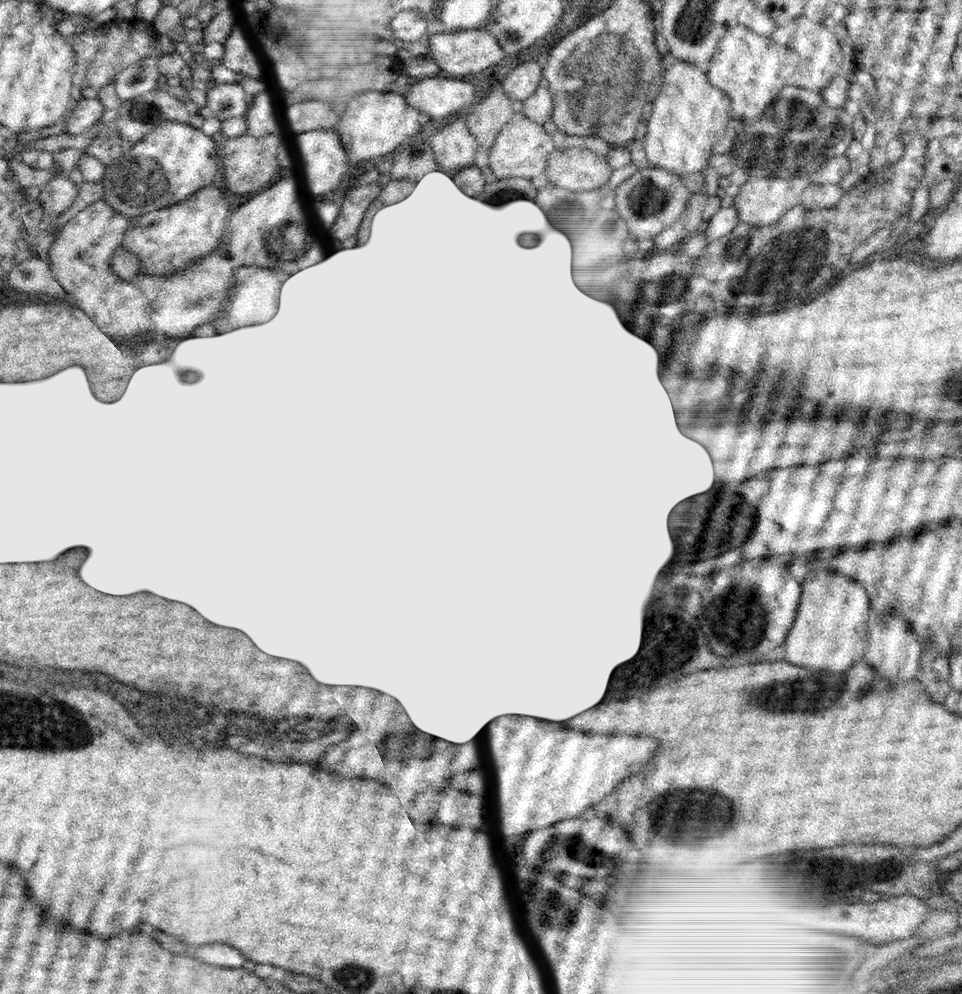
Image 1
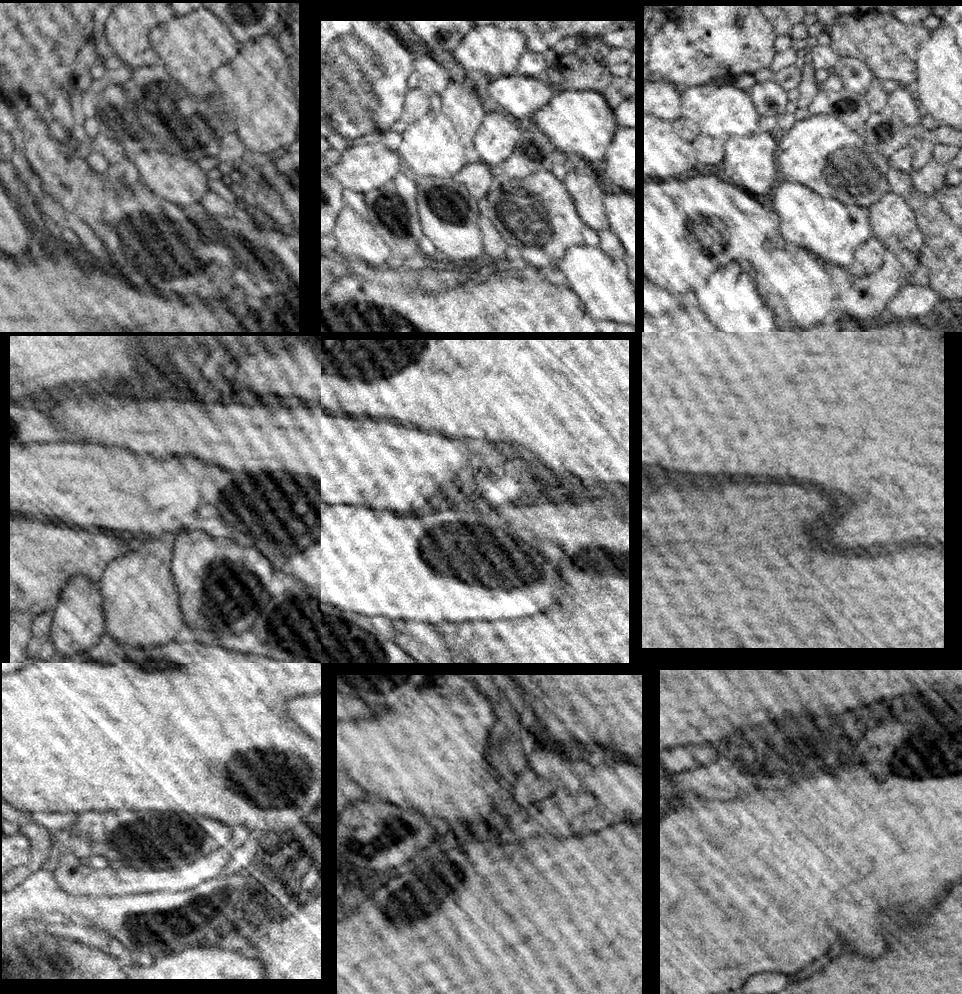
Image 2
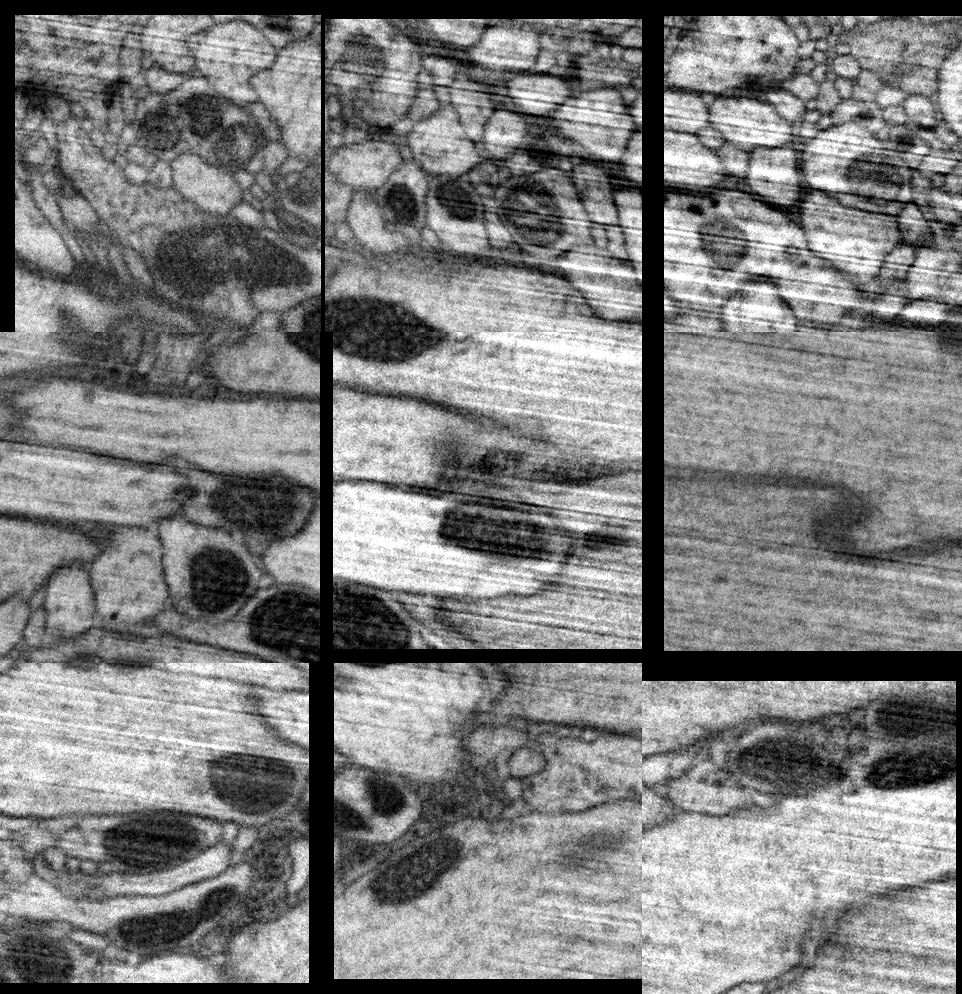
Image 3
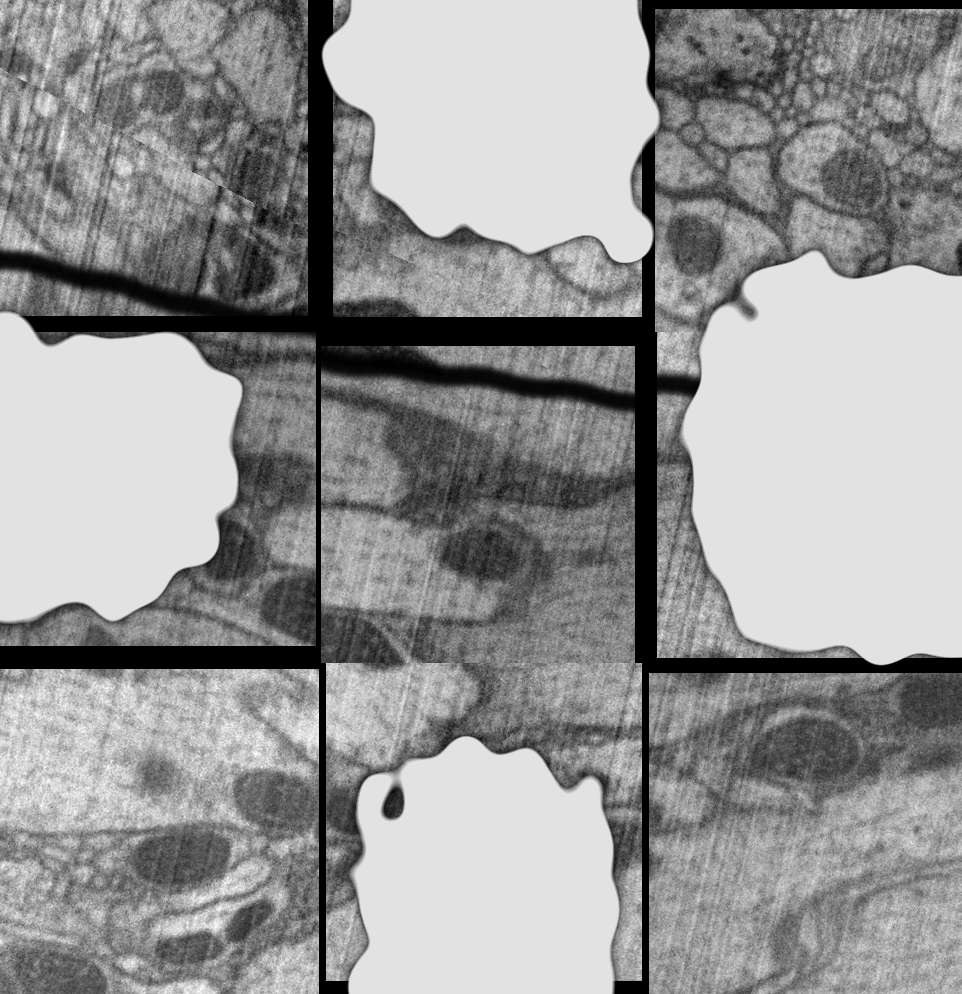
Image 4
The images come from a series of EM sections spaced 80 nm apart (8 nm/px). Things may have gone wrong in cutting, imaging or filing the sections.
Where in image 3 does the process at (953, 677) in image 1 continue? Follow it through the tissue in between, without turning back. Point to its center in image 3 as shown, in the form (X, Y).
(5, 628)

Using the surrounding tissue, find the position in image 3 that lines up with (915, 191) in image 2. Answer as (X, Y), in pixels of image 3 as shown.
(935, 201)

